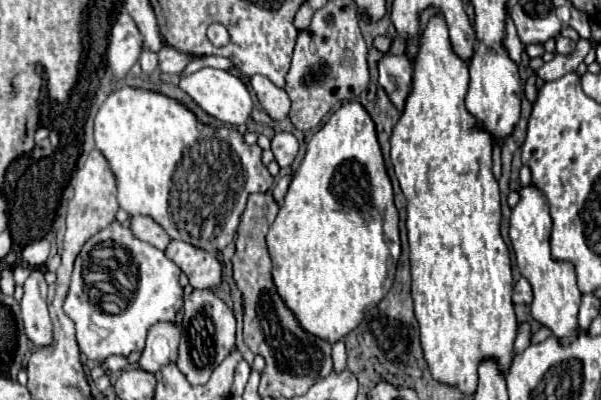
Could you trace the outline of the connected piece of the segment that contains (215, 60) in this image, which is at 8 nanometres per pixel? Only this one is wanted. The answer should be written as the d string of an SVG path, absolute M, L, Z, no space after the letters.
M205 56L205 58L197 58L195 62L191 62L181 74L191 74L191 72L195 72L197 68L203 68L203 66L221 68L221 70L233 70L233 68L235 68L235 64L233 64L229 58L223 58L223 56Z

